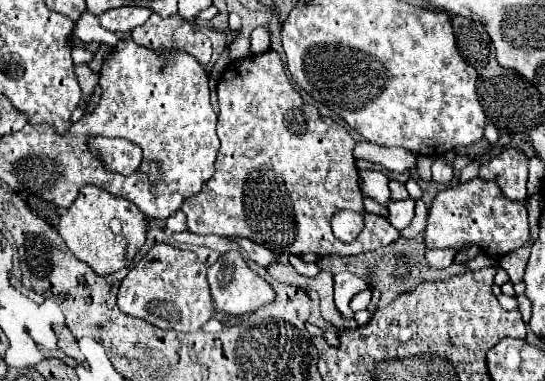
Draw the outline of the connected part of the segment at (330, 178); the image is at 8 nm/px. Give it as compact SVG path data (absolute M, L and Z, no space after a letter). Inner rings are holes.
M267 50L259 56L229 64L217 84L217 98L221 108L217 124L221 150L217 154L215 174L203 184L201 192L189 198L181 208L187 214L187 226L193 234L249 238L275 254L313 252L317 256L355 256L397 242L399 230L385 220L375 222L373 214L363 206L358 185L359 170L353 158L353 136L335 120L321 116L315 106L303 104L303 98L285 74L279 52ZM339 210L353 210L365 218L365 228L353 242L341 242L333 236L331 218Z

